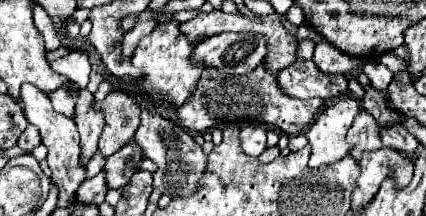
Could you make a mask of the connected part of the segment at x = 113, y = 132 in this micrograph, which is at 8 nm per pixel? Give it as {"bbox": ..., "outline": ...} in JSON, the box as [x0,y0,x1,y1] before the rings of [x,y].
{"bbox":[95,90,139,156],"outline":[[[113,90],[105,96],[105,100],[95,102],[95,108],[105,116],[99,152],[103,156],[109,156],[133,138],[139,126],[139,106],[127,94]]]}

